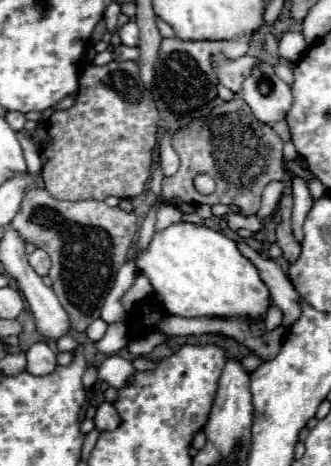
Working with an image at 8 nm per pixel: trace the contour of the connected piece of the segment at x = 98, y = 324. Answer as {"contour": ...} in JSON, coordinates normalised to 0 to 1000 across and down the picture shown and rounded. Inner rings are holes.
{"contour":[[[287,685],[287,689],[275,693],[275,702],[263,706],[263,715],[257,715],[257,719],[263,719],[275,732],[293,732],[293,727],[305,727],[305,723],[311,723],[317,706],[323,706],[323,693],[311,693],[305,685]]]}

